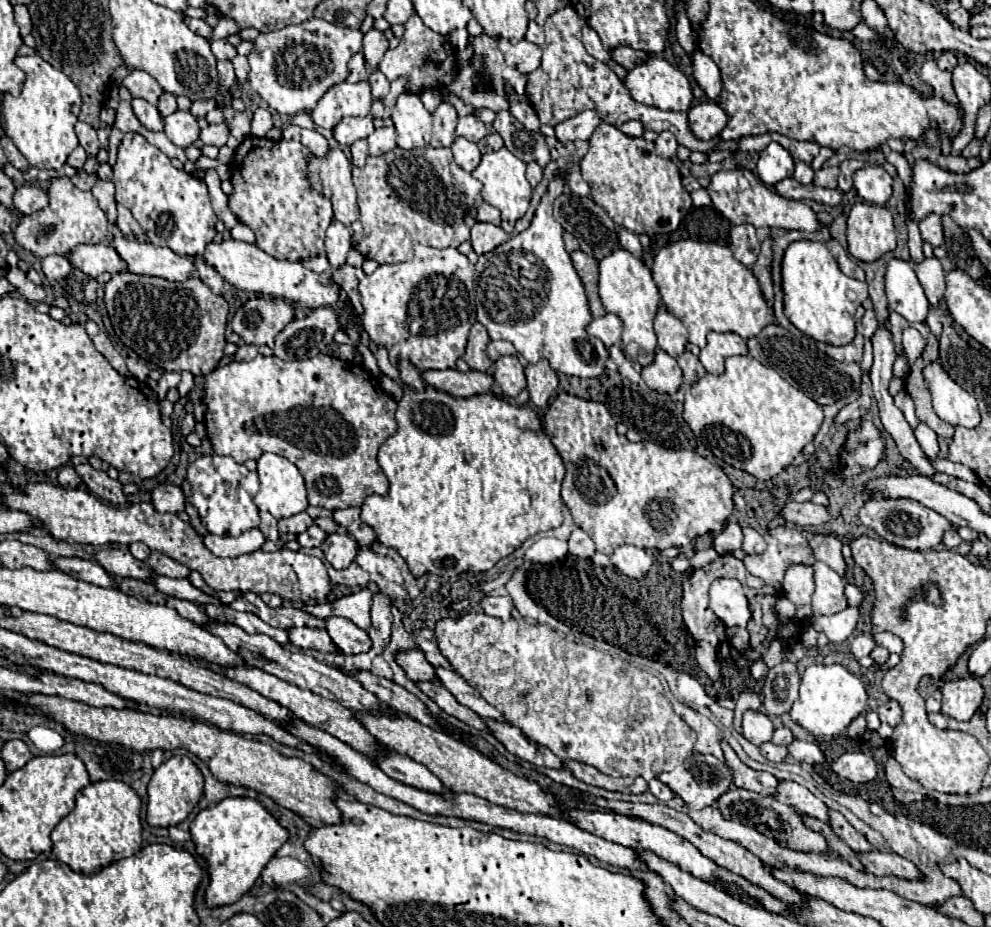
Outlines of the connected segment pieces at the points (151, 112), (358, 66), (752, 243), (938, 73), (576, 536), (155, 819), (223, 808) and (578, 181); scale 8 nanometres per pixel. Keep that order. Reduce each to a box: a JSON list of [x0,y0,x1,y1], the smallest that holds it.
[[132,99,164,131],[348,53,368,83],[730,225,760,269],[920,61,958,105],[568,529,594,557],[146,757,204,827],[190,797,288,905],[568,171,590,197]]

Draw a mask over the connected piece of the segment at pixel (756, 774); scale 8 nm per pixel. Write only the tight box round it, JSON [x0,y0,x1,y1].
[722,741,778,795]

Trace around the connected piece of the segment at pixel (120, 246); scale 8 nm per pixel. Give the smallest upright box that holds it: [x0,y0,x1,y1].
[112,237,194,281]

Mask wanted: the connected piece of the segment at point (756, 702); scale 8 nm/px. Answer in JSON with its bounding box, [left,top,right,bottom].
[734,691,762,731]

